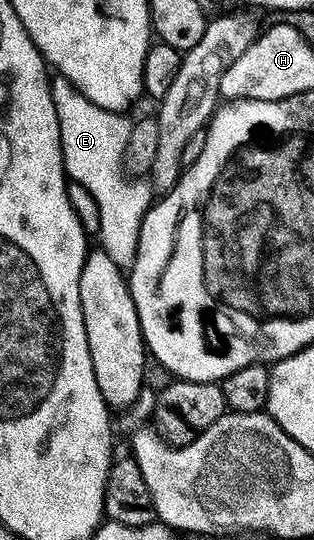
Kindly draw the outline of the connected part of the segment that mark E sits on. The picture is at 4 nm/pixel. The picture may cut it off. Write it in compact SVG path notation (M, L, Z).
M60 75L52 78L51 95L55 99L55 115L59 115L61 150L68 180L78 181L97 204L97 229L101 232L99 248L111 255L111 260L121 270L128 271L135 263L145 213L155 200L150 182L134 179L127 172L125 152L133 121L121 114L124 112L91 103L76 85Z

